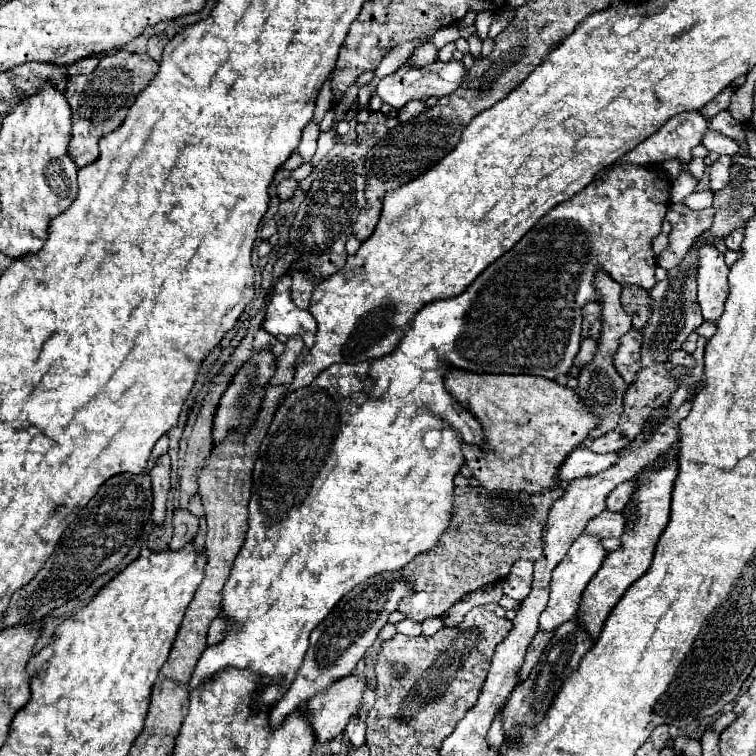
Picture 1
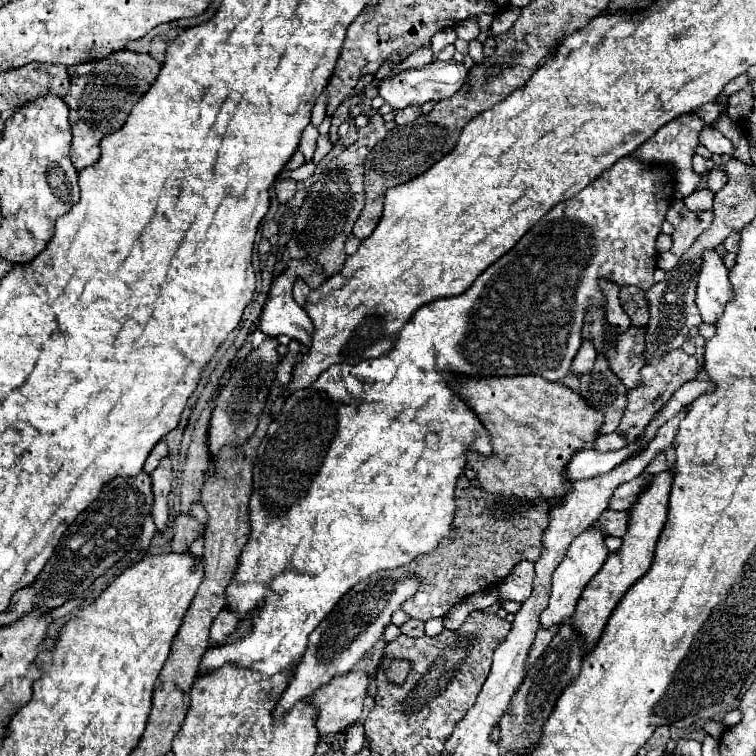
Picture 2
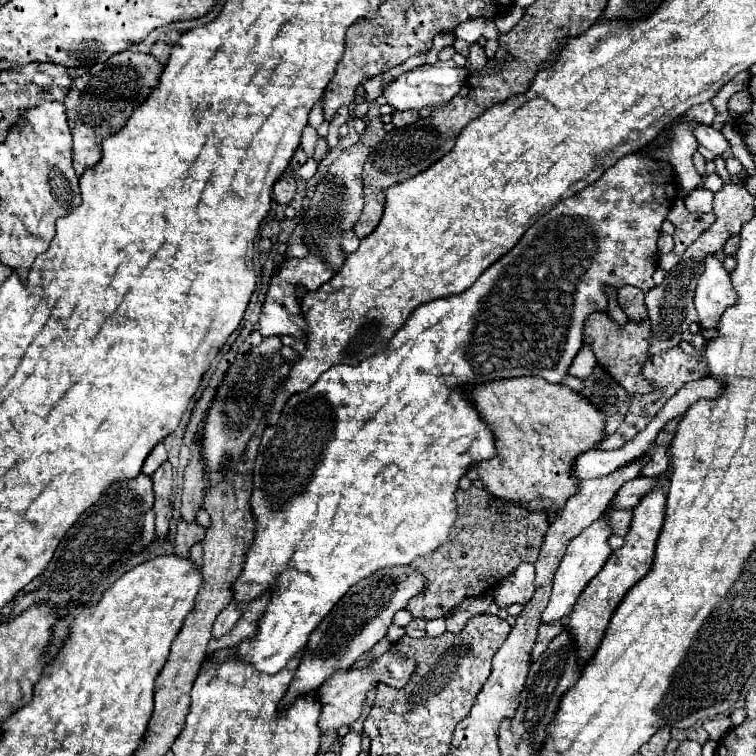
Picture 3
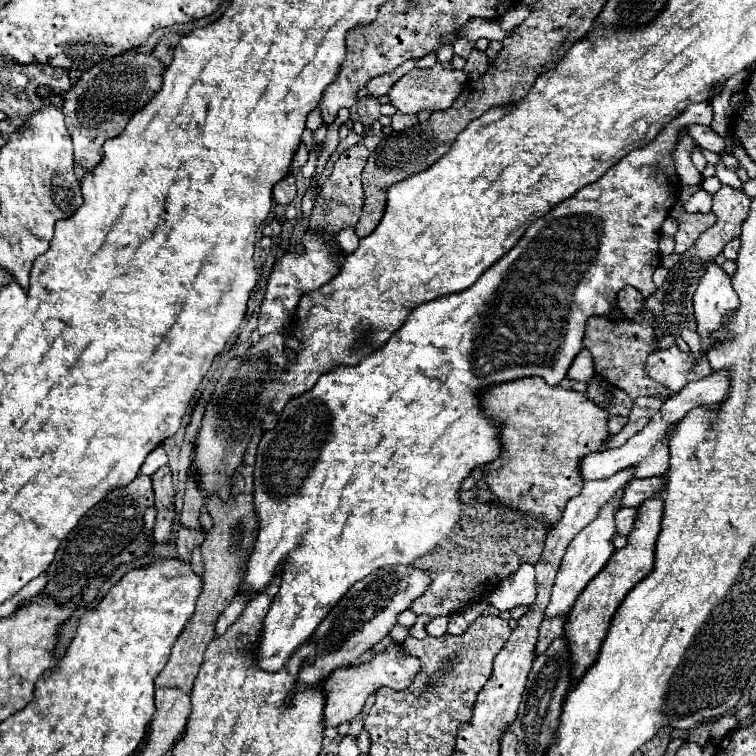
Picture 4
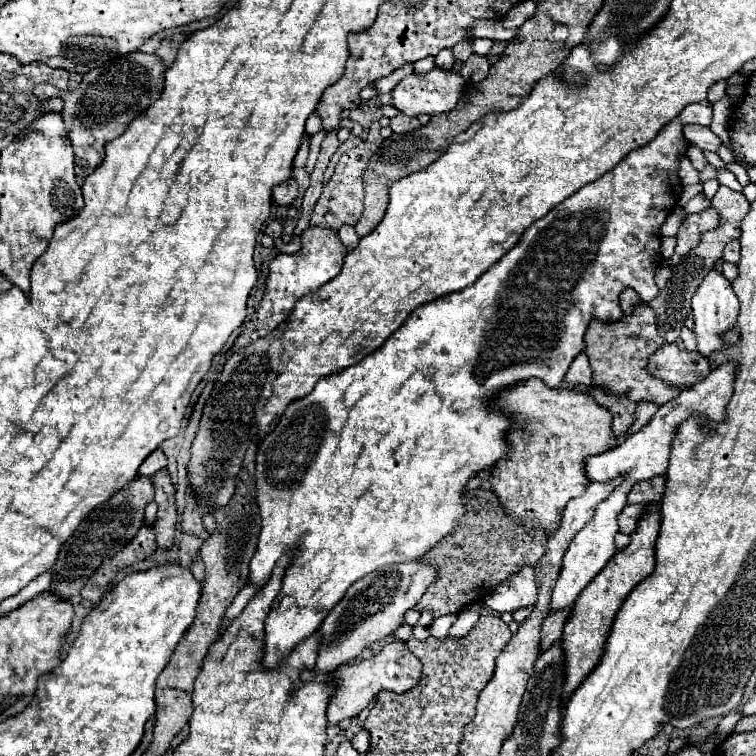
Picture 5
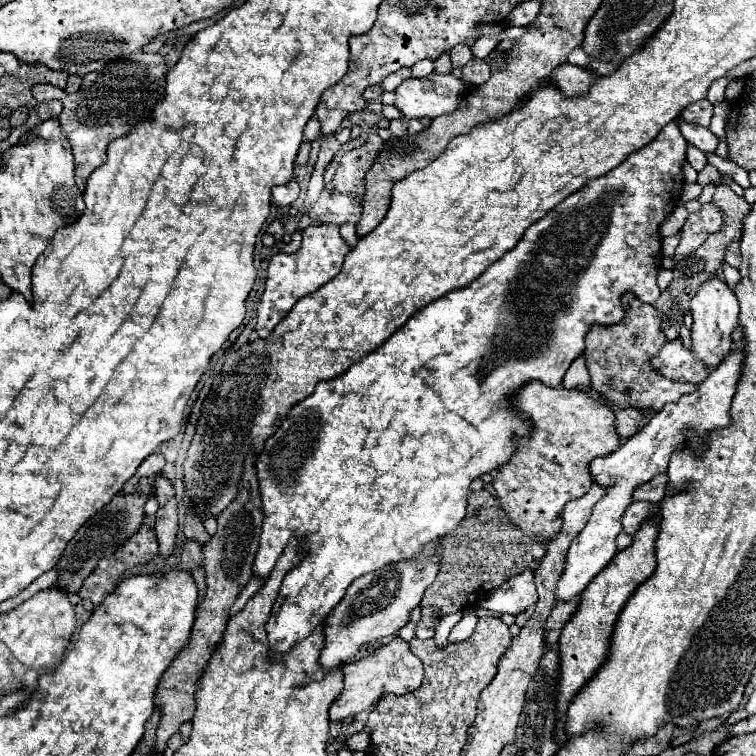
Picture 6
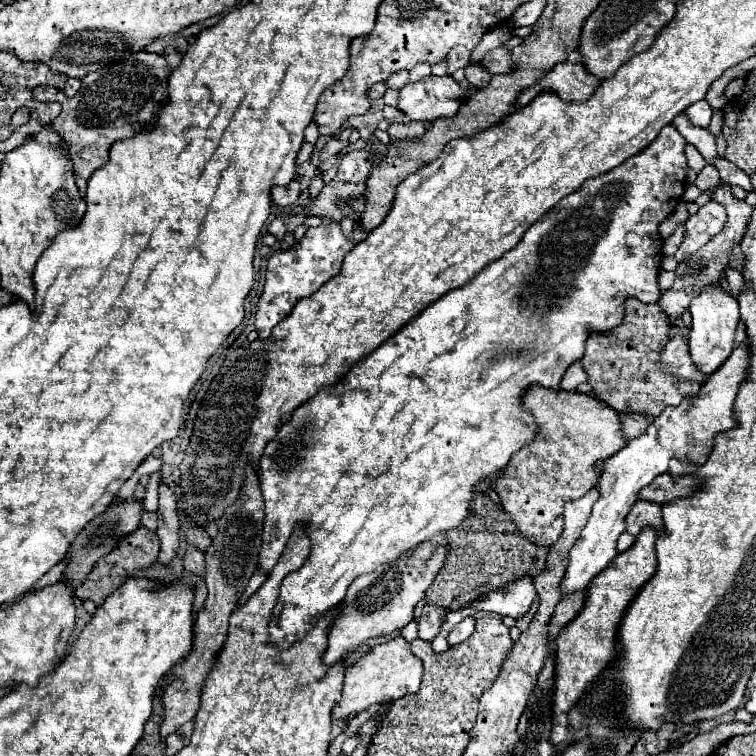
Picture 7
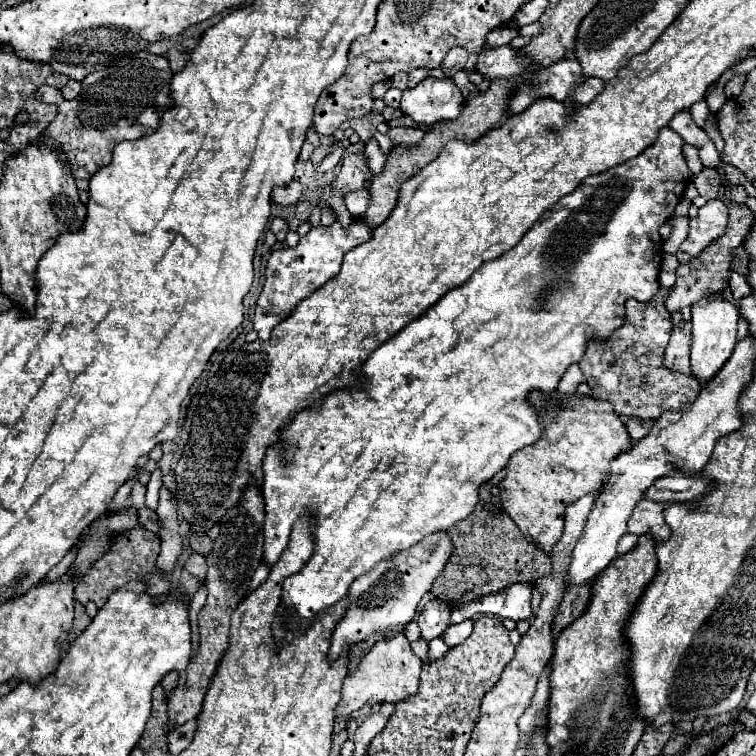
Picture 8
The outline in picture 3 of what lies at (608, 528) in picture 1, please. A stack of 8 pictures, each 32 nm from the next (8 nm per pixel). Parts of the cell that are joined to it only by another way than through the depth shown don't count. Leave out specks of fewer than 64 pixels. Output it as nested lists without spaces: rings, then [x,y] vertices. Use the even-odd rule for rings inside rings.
[[[610,510],[608,512],[608,524],[612,534],[616,536],[624,536],[630,528],[630,520],[632,520],[632,510]]]

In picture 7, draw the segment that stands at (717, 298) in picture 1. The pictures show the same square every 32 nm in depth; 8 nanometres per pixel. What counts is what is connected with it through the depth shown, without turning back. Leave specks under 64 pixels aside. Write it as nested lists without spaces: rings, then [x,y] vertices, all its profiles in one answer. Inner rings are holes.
[[[710,284],[706,286],[690,304],[692,312],[692,328],[690,328],[690,354],[694,364],[702,368],[702,372],[712,374],[734,350],[734,330],[738,326],[738,300],[722,286]]]

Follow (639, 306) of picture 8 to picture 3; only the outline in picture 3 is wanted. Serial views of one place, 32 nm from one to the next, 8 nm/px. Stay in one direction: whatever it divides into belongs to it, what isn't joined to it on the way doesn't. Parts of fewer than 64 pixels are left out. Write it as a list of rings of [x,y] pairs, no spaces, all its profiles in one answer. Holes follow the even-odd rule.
[[[594,312],[584,322],[584,342],[590,344],[596,360],[606,366],[606,370],[626,388],[628,394],[646,392],[646,388],[650,388],[648,380],[642,376],[642,366],[648,358],[648,322],[618,328],[618,324],[610,322],[604,312]]]

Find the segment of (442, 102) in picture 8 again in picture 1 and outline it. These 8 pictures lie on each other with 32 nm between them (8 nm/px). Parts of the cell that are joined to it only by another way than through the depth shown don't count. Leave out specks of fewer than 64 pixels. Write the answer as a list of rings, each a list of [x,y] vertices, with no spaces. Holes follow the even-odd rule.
[[[451,59],[448,62],[442,62],[436,60],[434,63],[428,66],[412,66],[412,64],[404,64],[400,66],[394,74],[386,76],[380,80],[378,84],[378,90],[376,94],[390,106],[394,108],[402,108],[408,100],[426,100],[430,96],[448,96],[452,94],[456,88],[460,87],[460,84],[464,80],[466,69],[461,61]],[[456,86],[456,88],[454,88]]]

